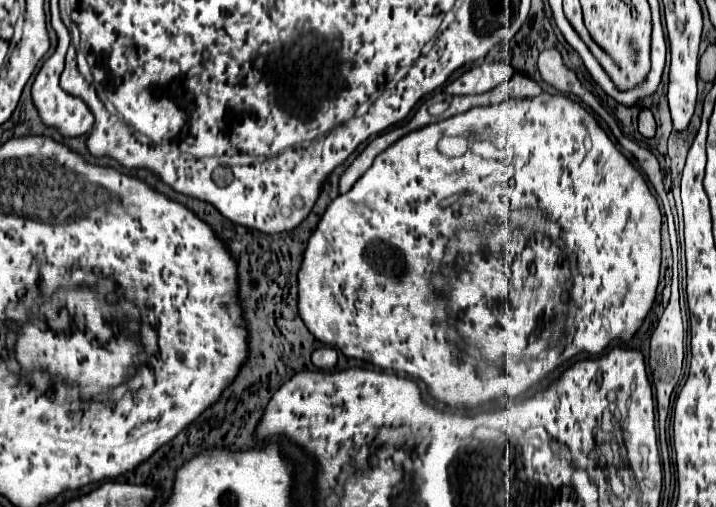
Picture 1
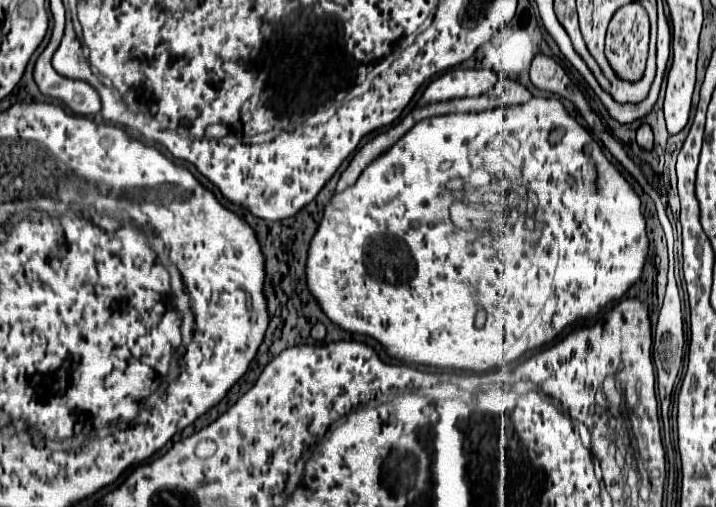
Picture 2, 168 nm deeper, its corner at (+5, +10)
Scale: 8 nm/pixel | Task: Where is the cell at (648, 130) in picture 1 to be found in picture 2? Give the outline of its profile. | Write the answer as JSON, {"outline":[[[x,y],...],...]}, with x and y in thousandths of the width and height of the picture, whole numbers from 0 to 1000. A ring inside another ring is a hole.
{"outline":[[[897,245],[897,249],[891,252],[888,280],[891,280],[891,288],[894,288],[897,296],[911,296],[913,276],[911,276],[911,256],[908,256],[908,249],[905,249],[905,245]]]}

